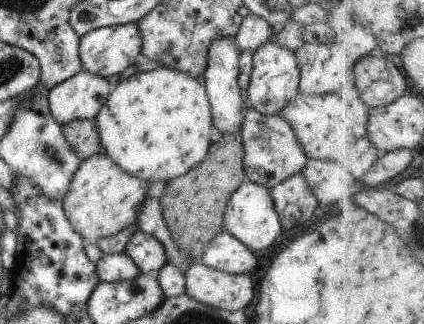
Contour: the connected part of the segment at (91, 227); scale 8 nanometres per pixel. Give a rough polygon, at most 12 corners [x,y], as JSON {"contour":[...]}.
{"contour":[[105,152],[89,156],[63,198],[96,244],[137,222],[149,185]]}

